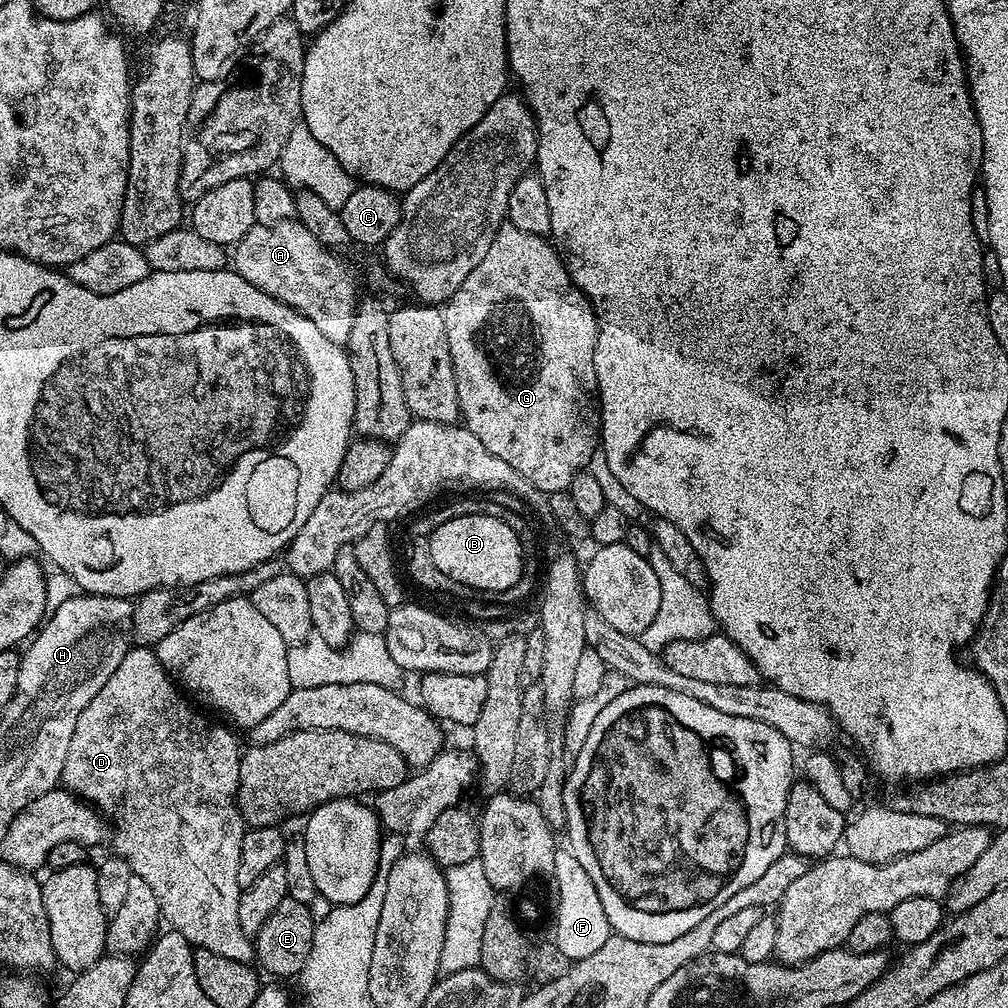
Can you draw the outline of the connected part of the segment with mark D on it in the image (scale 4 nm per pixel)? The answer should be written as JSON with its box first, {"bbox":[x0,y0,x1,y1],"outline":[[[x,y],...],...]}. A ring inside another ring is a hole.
{"bbox":[62,647,254,964],"outline":[[[129,647],[126,658],[118,662],[118,670],[114,670],[114,674],[110,674],[110,679],[106,681],[106,686],[102,686],[102,690],[94,694],[90,706],[82,710],[82,718],[78,718],[78,726],[74,726],[74,738],[70,738],[70,750],[66,750],[62,784],[72,795],[92,805],[110,825],[111,851],[128,863],[132,875],[142,878],[142,882],[146,882],[146,886],[154,890],[154,898],[158,898],[161,917],[171,931],[182,934],[182,938],[192,943],[193,949],[205,948],[214,954],[222,954],[222,958],[233,960],[236,964],[248,964],[254,956],[254,944],[238,923],[238,902],[242,891],[238,886],[238,858],[242,854],[242,838],[246,831],[240,806],[236,802],[236,791],[240,789],[242,747],[240,748],[239,742],[236,741],[237,733],[231,727],[228,729],[220,724],[208,724],[207,718],[202,713],[195,712],[184,699],[186,699],[185,693],[169,676],[151,647]]]}

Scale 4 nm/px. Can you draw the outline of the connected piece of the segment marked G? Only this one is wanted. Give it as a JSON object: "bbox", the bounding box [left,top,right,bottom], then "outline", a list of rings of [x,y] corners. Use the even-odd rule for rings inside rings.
{"bbox":[443,223,601,494],"outline":[[[503,223],[494,234],[494,242],[490,242],[490,250],[486,250],[486,258],[470,270],[466,282],[458,286],[458,290],[443,305],[444,321],[446,322],[446,339],[450,341],[450,358],[454,362],[454,378],[458,386],[458,402],[463,427],[469,428],[490,450],[490,454],[502,458],[518,474],[527,478],[542,494],[563,492],[572,484],[575,476],[587,469],[592,456],[601,447],[600,442],[600,405],[596,390],[596,371],[594,370],[594,350],[598,342],[596,329],[596,312],[592,308],[592,301],[570,278],[564,268],[564,257],[556,251],[556,245],[551,239],[538,234],[526,234],[526,230],[518,230],[518,226]]]}

